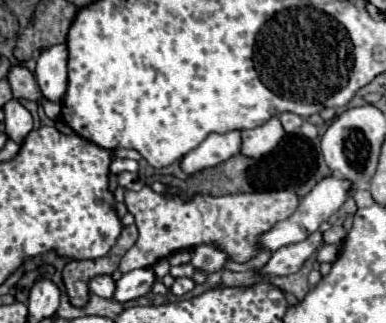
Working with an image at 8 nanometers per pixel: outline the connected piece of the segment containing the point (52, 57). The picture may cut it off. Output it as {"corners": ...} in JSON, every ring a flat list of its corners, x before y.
{"corners":[[53,45,39,53,35,69,37,85,47,101,61,103,67,91,67,47]]}

